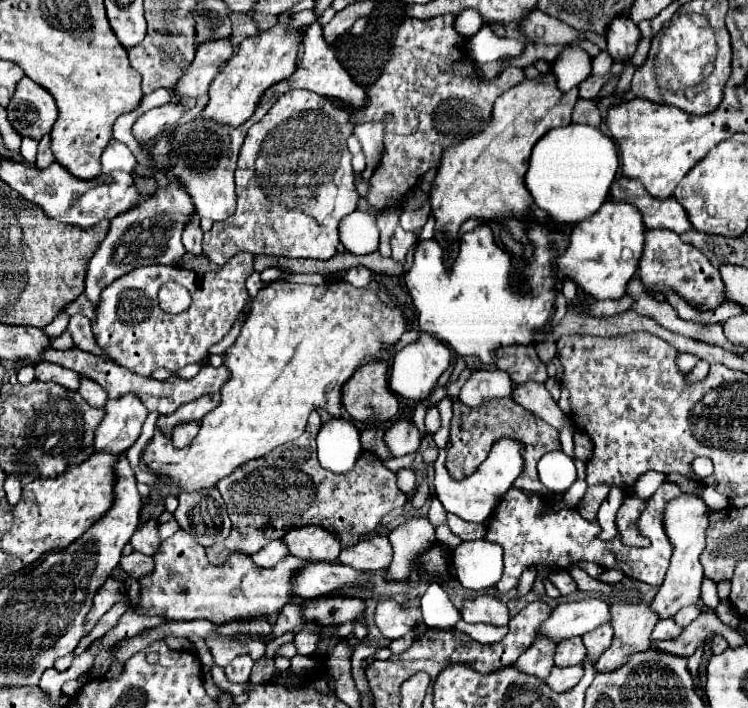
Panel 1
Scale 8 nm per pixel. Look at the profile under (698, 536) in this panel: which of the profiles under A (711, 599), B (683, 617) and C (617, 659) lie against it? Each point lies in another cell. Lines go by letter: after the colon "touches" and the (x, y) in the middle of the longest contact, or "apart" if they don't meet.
A: touches (699, 591)
B: touches (684, 606)
C: touches (654, 611)

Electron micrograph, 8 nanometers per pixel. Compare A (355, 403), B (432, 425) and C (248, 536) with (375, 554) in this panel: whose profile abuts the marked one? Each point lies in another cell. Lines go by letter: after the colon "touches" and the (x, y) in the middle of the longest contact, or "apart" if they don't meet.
A: apart
B: apart
C: touches (359, 539)

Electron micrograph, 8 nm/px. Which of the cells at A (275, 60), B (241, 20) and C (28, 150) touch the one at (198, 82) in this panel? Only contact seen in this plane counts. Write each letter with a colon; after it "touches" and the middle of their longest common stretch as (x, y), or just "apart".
A: touches (218, 72)
B: touches (231, 44)
C: apart

